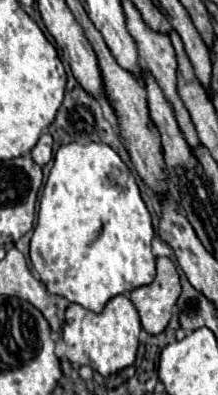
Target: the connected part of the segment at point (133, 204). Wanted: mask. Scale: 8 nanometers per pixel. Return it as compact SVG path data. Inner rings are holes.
M69 143L69 145L61 145L59 151L55 153L53 169L51 169L49 179L45 183L45 189L42 191L37 216L37 223L33 229L33 237L30 240L29 257L33 269L39 273L43 285L47 287L47 291L51 295L65 297L71 303L79 303L85 309L91 309L95 313L101 313L103 307L107 305L107 301L113 299L115 295L131 293L137 287L143 287L143 285L153 283L153 279L155 279L155 257L151 253L151 241L155 237L155 231L153 231L153 223L151 223L151 213L147 211L147 205L141 199L139 187L135 183L135 177L129 171L129 167L121 161L121 157L109 145L105 145L105 143L91 143L91 145Z

